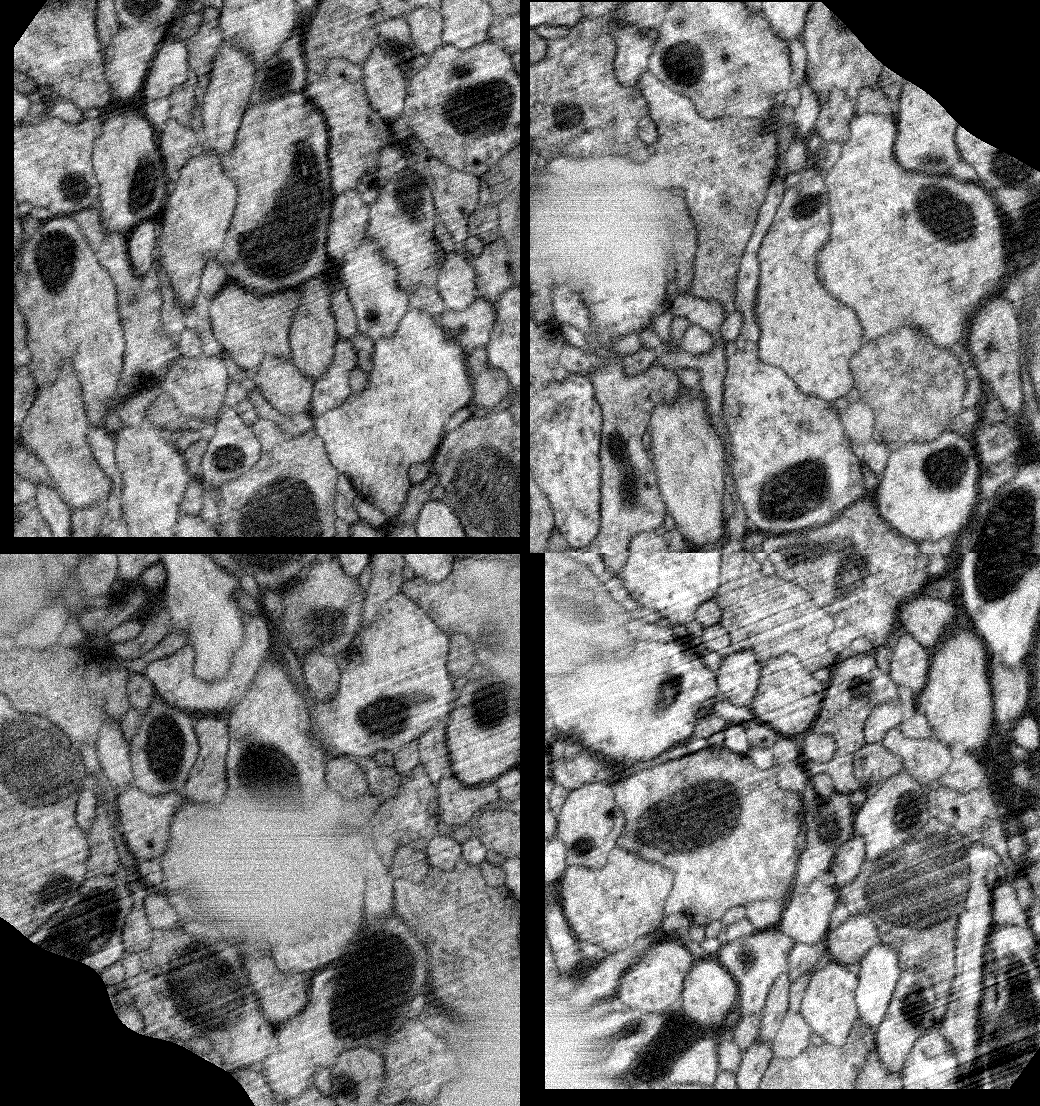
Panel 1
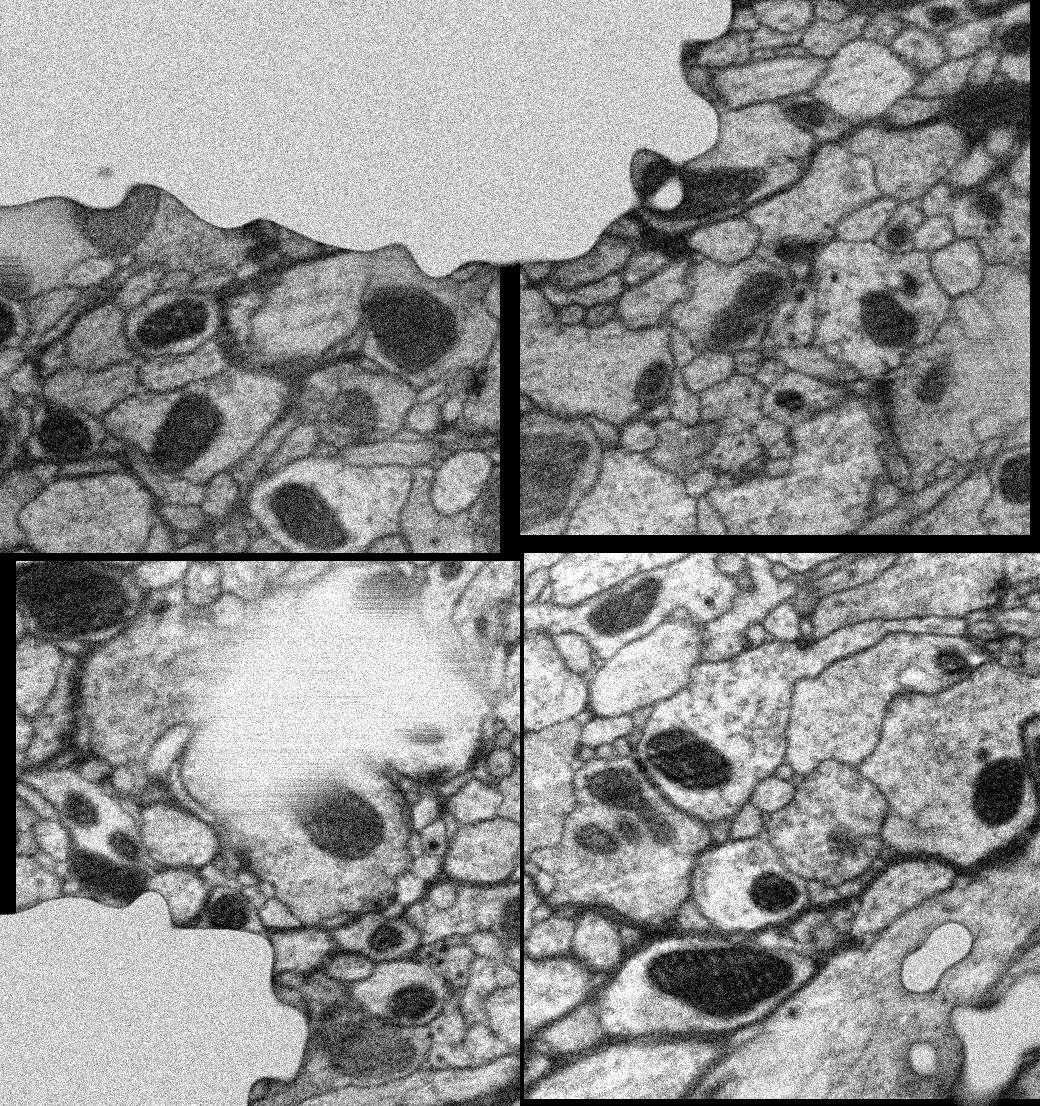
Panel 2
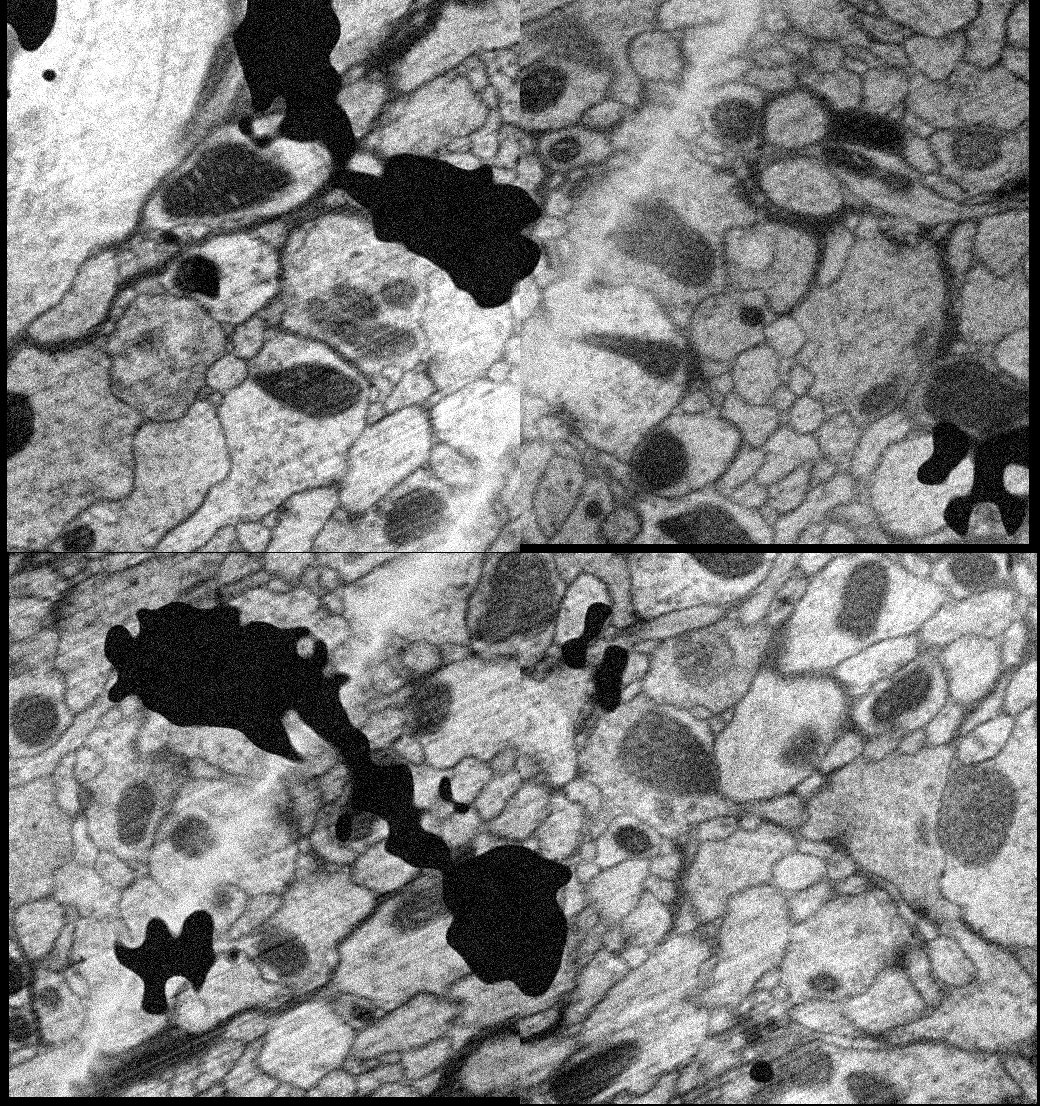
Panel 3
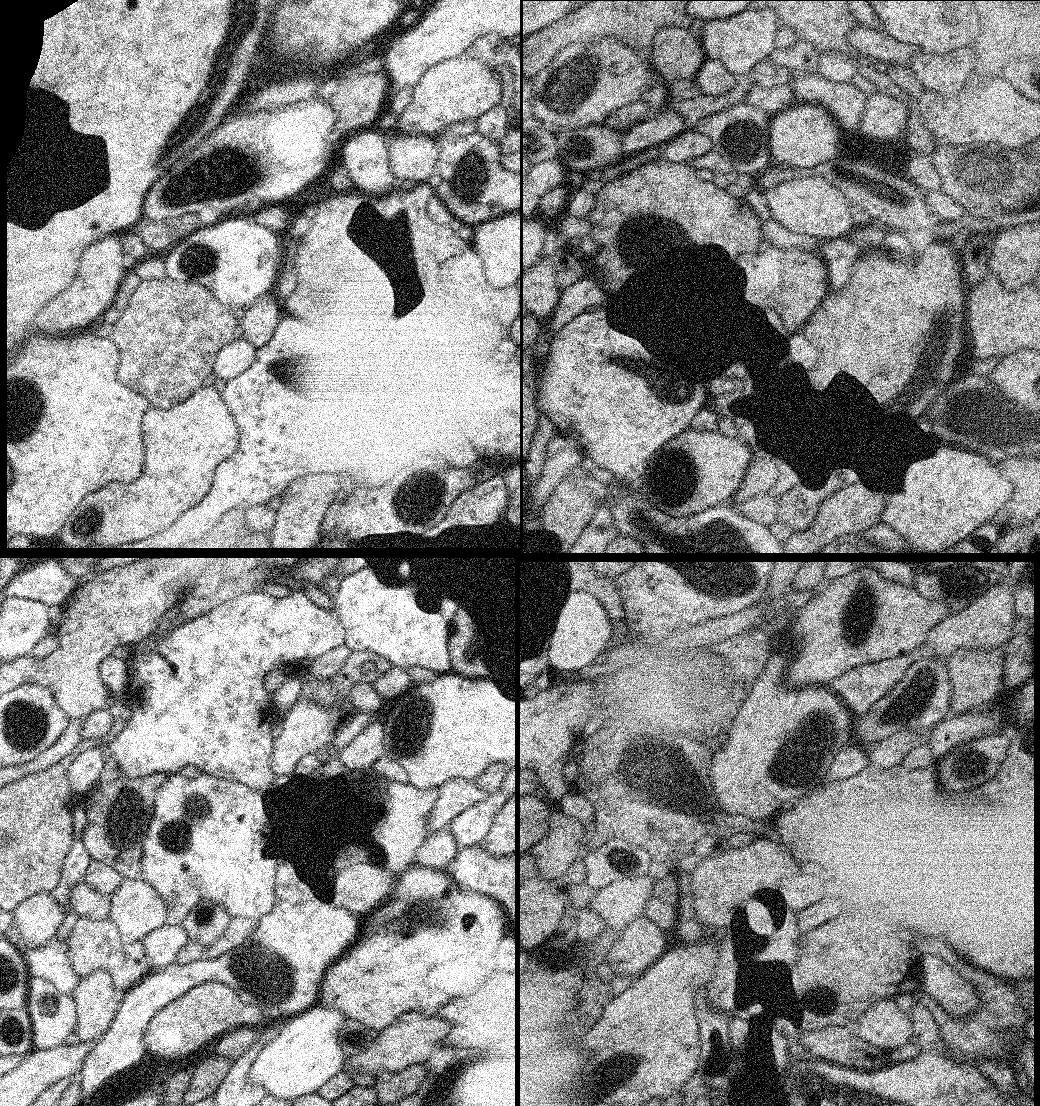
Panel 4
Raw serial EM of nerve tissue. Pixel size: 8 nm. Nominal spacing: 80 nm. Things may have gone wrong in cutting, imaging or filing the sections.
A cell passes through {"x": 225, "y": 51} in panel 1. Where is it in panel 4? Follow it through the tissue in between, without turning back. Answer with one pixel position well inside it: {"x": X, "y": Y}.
{"x": 414, "y": 1039}

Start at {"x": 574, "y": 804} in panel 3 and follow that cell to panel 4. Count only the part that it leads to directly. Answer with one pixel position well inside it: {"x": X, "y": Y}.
{"x": 555, "y": 854}

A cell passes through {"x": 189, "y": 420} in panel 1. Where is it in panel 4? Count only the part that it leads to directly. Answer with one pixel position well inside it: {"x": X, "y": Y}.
{"x": 641, "y": 944}

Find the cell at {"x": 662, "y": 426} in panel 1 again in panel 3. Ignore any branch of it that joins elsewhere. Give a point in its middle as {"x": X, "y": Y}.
{"x": 384, "y": 454}

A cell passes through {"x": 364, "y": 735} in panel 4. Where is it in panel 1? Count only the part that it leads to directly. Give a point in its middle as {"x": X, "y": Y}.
{"x": 455, "y": 278}

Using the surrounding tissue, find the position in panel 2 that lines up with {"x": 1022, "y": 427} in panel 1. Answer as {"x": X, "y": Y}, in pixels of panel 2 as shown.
{"x": 838, "y": 947}

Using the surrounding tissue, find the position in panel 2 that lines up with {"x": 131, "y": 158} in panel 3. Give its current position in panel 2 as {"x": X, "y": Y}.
{"x": 815, "y": 1024}

